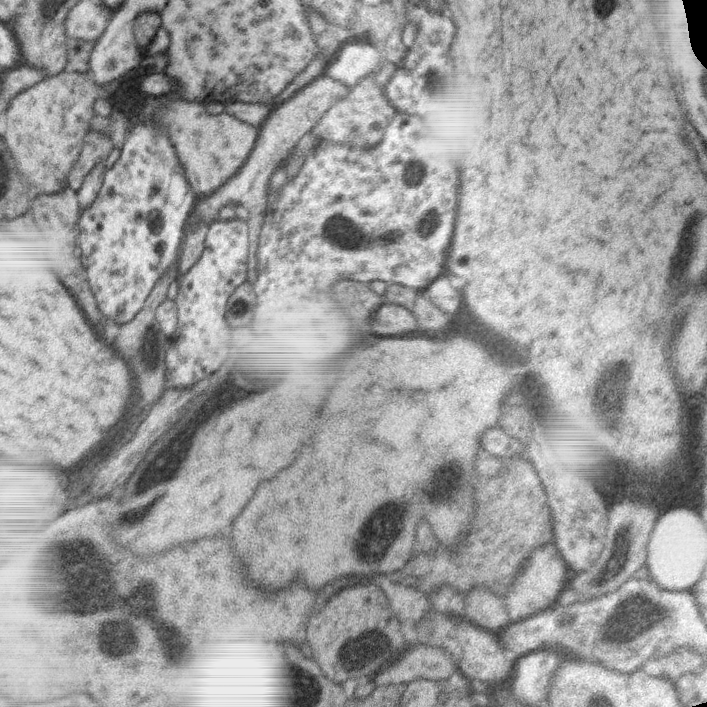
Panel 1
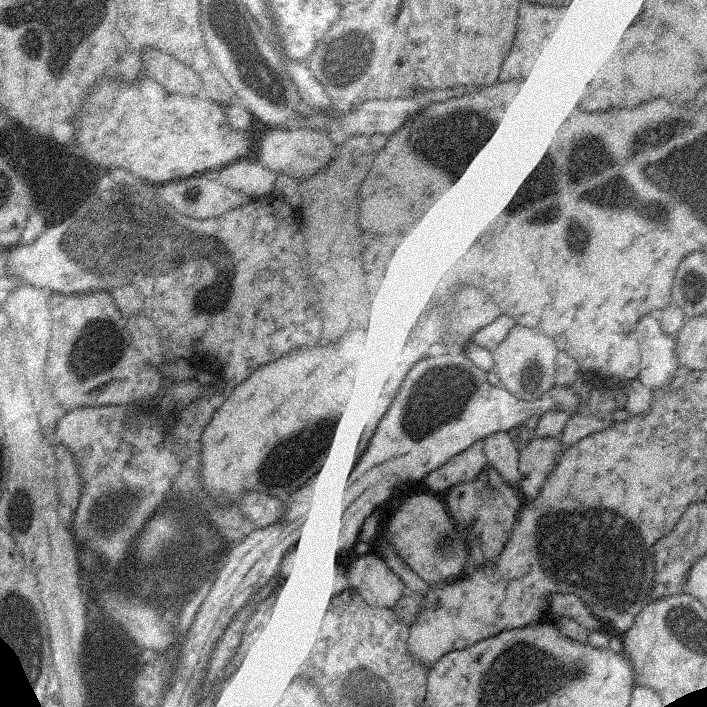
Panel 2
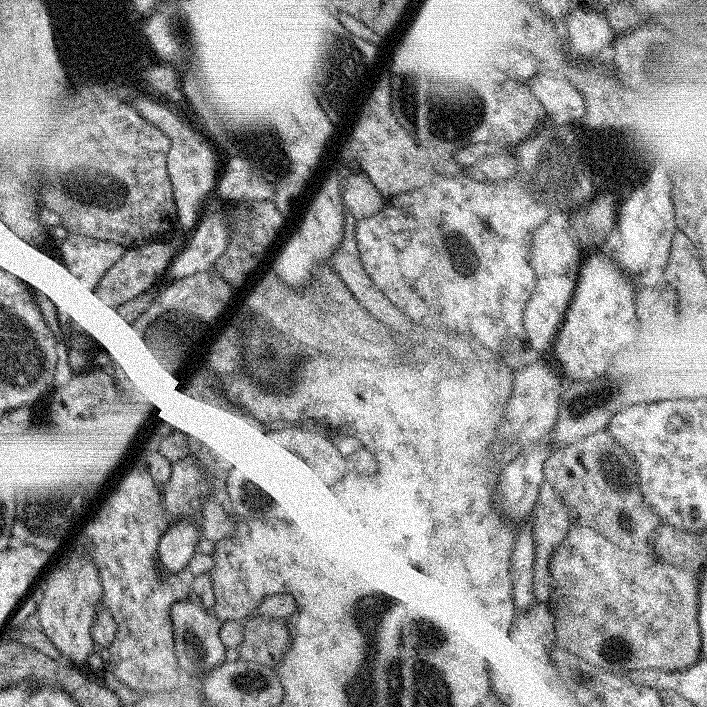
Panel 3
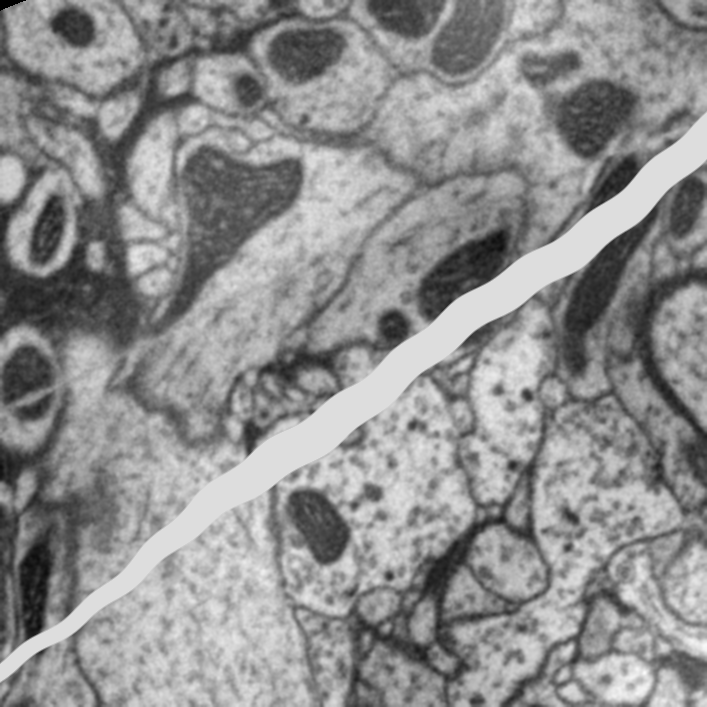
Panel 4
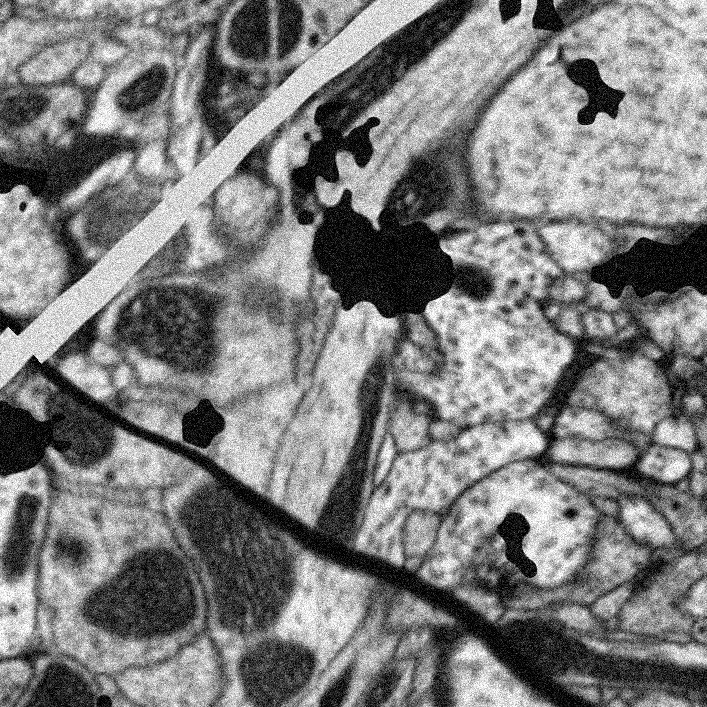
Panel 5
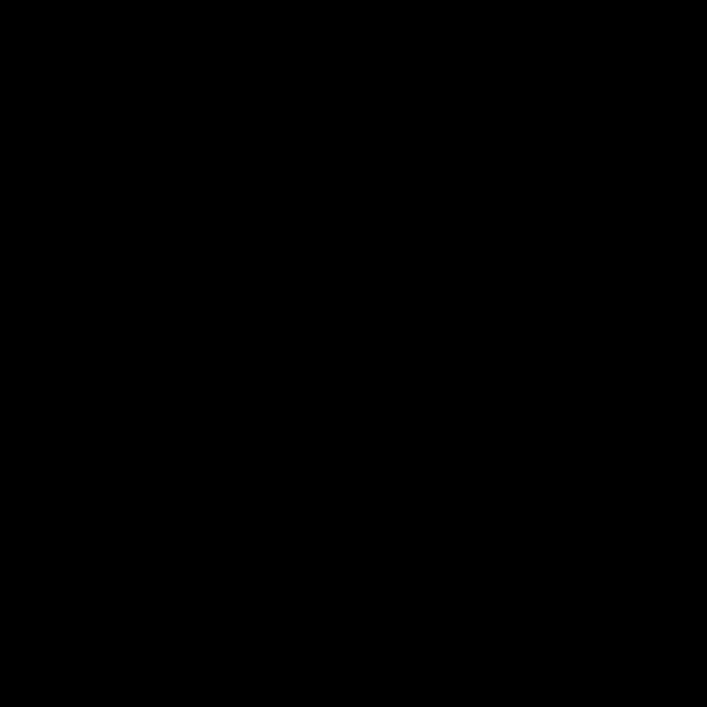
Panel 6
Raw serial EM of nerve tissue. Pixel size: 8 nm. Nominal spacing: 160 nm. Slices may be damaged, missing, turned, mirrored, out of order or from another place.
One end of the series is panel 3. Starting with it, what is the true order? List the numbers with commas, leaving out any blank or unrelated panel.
3, 2, 5, 4, 1

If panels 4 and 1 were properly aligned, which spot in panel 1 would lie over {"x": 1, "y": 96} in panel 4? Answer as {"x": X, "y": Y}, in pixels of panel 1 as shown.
{"x": 670, "y": 627}

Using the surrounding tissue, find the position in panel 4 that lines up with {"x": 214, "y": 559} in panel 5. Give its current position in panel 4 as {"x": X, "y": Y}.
{"x": 463, "y": 104}

